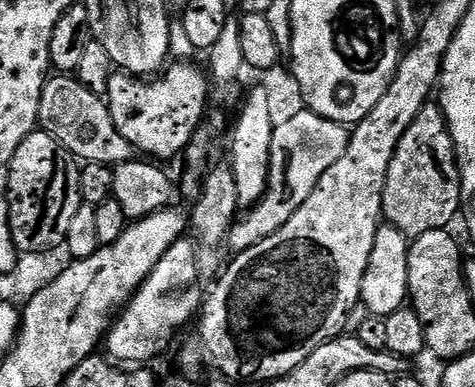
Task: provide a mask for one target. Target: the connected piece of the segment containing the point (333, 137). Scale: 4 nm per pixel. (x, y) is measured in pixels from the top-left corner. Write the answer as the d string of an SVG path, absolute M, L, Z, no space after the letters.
M303 111L286 123L276 127L274 139L270 143L270 175L268 176L268 189L264 192L264 198L247 210L248 213L239 218L228 230L226 245L232 251L249 249L257 245L262 239L274 235L306 199L318 187L318 179L346 155L349 130L345 126L334 123L325 117L319 117L311 111Z

